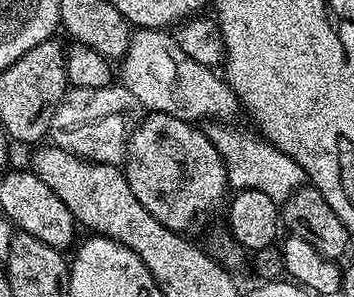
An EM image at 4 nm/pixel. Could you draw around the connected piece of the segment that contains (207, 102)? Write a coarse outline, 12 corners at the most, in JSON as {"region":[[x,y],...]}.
{"region":[[136,29],[119,80],[141,110],[193,123],[241,112],[171,32]]}

